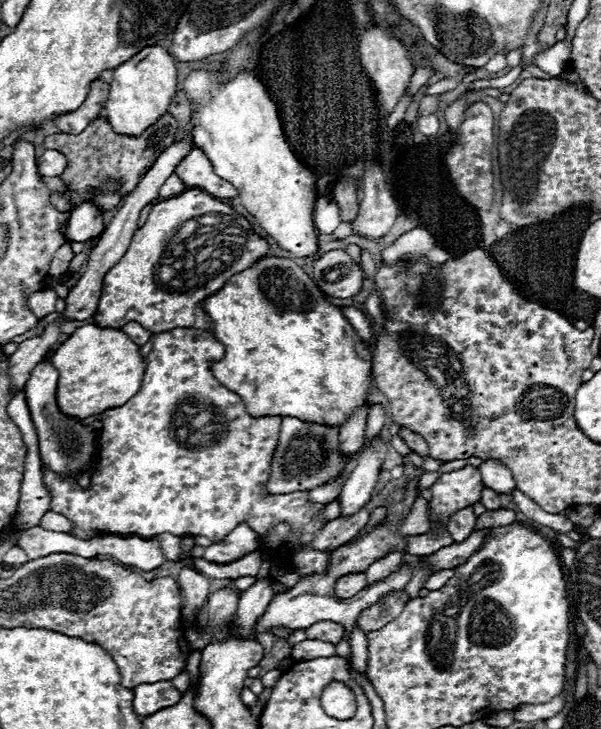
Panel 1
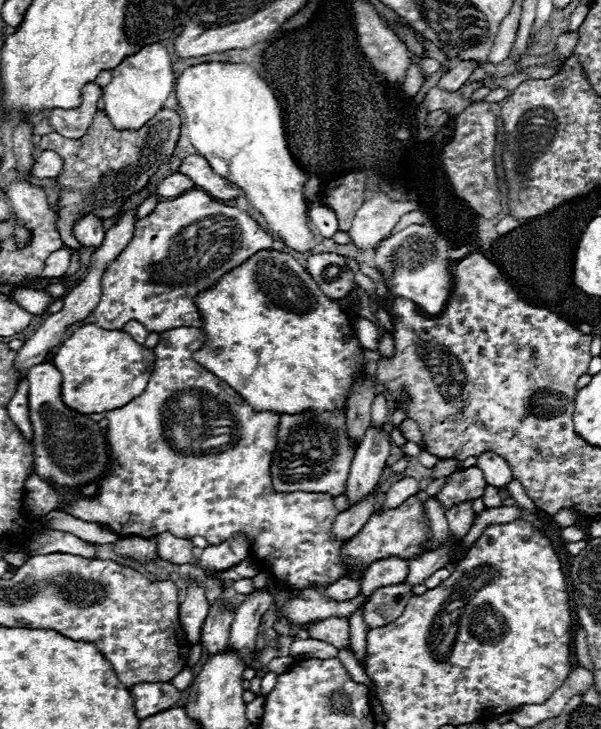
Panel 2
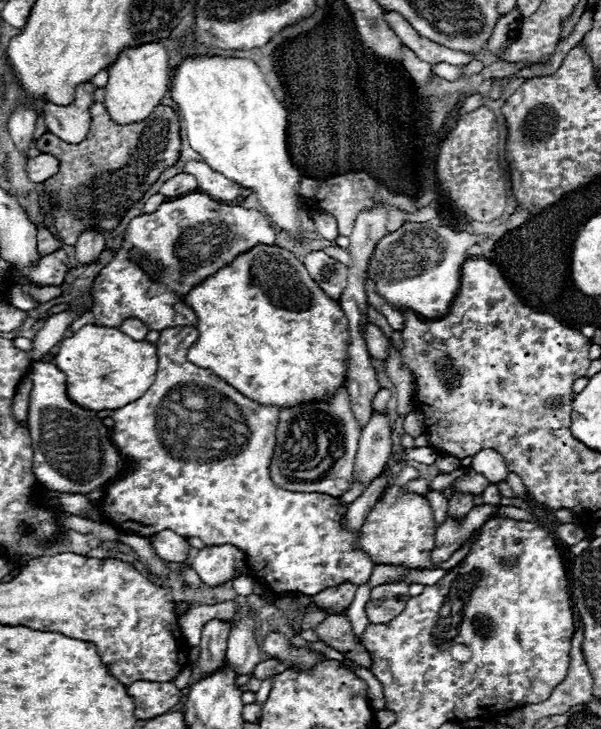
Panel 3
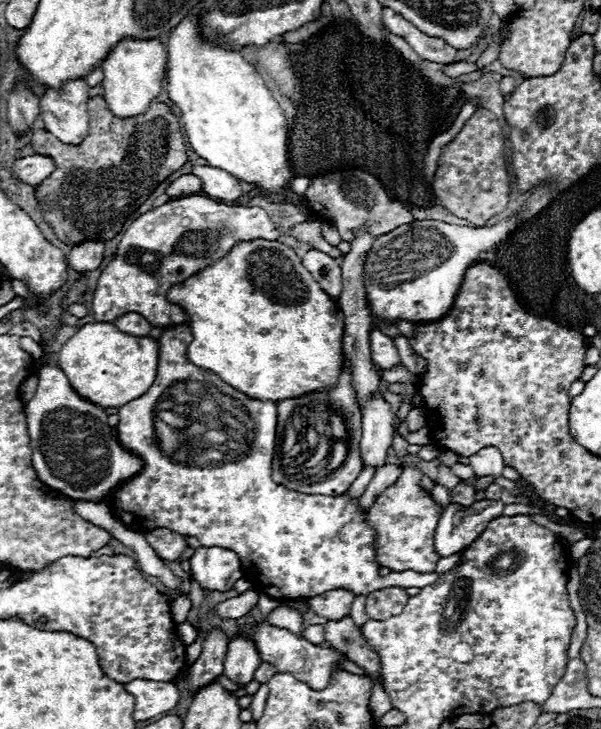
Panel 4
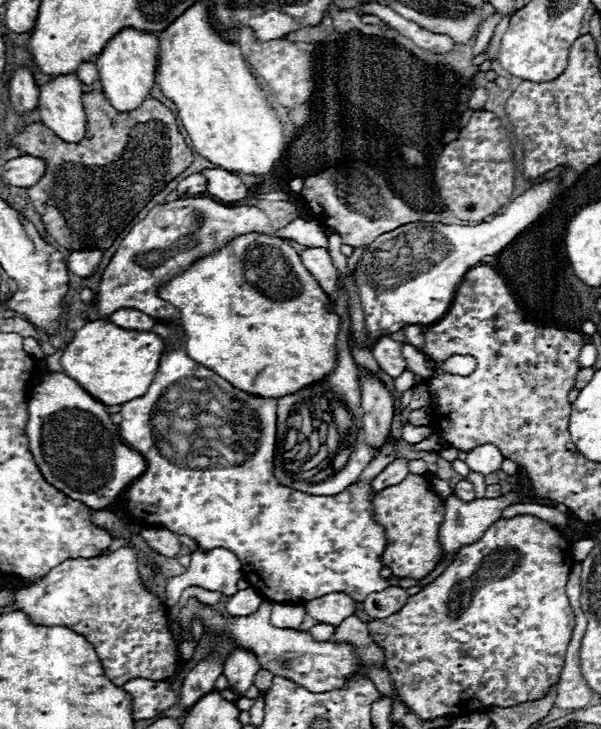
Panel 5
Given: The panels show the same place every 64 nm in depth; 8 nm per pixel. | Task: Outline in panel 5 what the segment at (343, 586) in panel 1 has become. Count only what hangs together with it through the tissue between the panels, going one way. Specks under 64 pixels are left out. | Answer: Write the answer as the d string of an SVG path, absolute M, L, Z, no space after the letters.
M332 592L326 596L320 596L316 600L308 600L304 604L306 612L318 620L318 622L326 622L326 624L334 624L338 626L344 618L352 616L356 602L344 594L344 592Z

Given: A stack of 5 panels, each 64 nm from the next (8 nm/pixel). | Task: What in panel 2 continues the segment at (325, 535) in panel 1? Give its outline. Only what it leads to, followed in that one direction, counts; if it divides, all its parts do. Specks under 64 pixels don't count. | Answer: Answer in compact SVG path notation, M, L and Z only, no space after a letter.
M374 492L368 498L364 498L364 502L358 502L356 506L338 514L338 518L334 520L332 530L330 530L332 536L338 540L350 540L352 536L356 536L366 526L366 522L370 520L370 516L374 512L372 502L370 502L372 498L374 498Z

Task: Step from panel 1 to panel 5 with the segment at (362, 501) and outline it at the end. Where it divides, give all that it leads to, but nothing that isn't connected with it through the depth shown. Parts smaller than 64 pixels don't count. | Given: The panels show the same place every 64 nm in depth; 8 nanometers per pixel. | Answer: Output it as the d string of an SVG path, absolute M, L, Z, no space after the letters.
M374 376L372 380L360 380L362 386L362 428L366 436L366 444L374 450L380 450L390 438L390 426L394 418L394 404L390 392L384 388L382 380Z

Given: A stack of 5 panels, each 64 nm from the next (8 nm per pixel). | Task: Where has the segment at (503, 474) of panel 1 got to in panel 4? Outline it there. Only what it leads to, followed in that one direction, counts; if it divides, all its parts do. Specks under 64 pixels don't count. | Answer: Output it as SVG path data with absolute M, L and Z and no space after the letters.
M486 446L470 456L470 466L474 468L476 476L500 478L502 470L504 470L504 458L502 458L500 450L496 450L494 446Z

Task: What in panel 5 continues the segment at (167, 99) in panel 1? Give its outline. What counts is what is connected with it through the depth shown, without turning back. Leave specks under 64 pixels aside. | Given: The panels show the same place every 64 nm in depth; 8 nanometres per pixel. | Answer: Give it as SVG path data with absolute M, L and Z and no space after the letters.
M122 30L120 34L116 34L116 38L112 38L112 42L108 42L104 52L94 60L100 72L102 92L118 112L136 110L150 96L150 90L156 84L158 52L160 52L160 46L158 46L156 34Z

